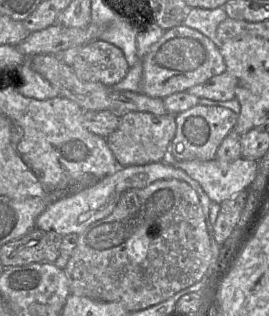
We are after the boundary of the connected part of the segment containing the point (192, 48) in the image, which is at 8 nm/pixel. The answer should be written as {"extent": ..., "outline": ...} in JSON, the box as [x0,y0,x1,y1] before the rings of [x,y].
{"extent":[141,26,226,99],"outline":[[[176,26],[165,31],[144,57],[141,93],[163,99],[171,94],[187,91],[226,70],[219,48],[212,40],[193,28]]]}

